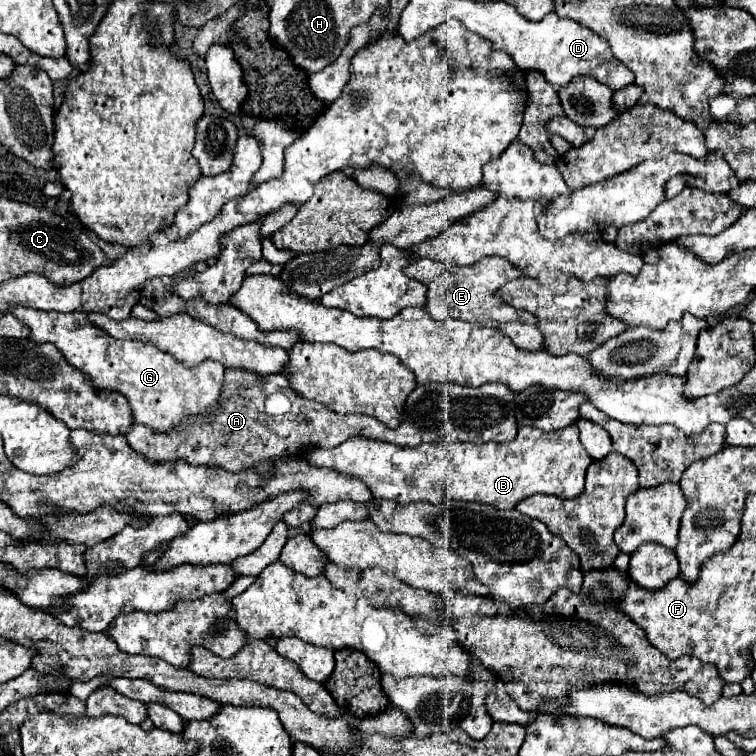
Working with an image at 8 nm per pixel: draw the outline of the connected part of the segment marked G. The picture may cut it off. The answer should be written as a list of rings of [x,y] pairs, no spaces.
[[[12,306],[10,314],[30,328],[30,340],[54,344],[68,364],[92,380],[94,388],[120,392],[132,408],[134,422],[154,432],[174,432],[190,418],[204,418],[220,400],[226,372],[220,362],[204,360],[196,368],[184,368],[174,356],[162,352],[154,344],[108,336],[88,320],[88,312],[60,314]]]

